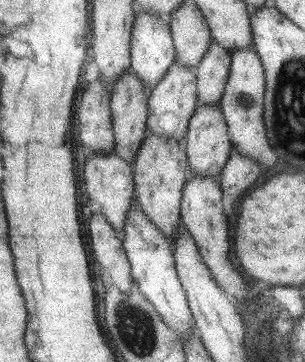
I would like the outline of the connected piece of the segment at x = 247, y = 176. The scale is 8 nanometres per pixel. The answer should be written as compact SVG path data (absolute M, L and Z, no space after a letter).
M231 149L231 155L219 176L223 193L229 194L231 201L241 203L241 195L245 195L251 189L251 185L259 179L259 167L261 165L255 163L251 157L245 157L245 153Z

